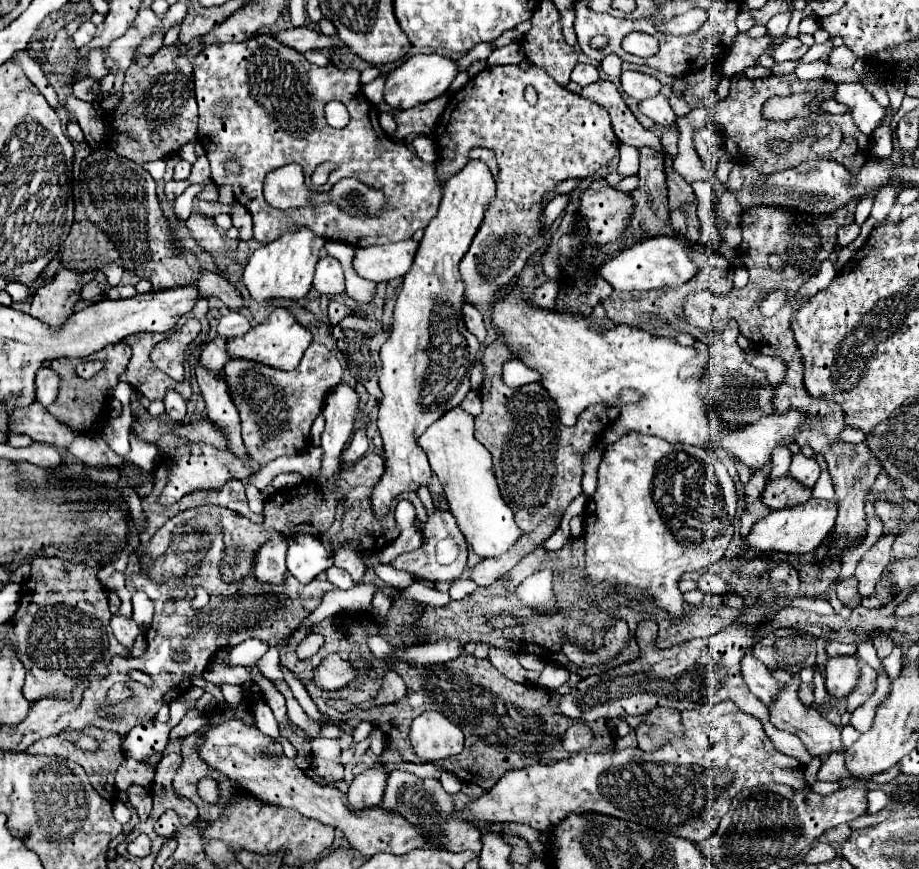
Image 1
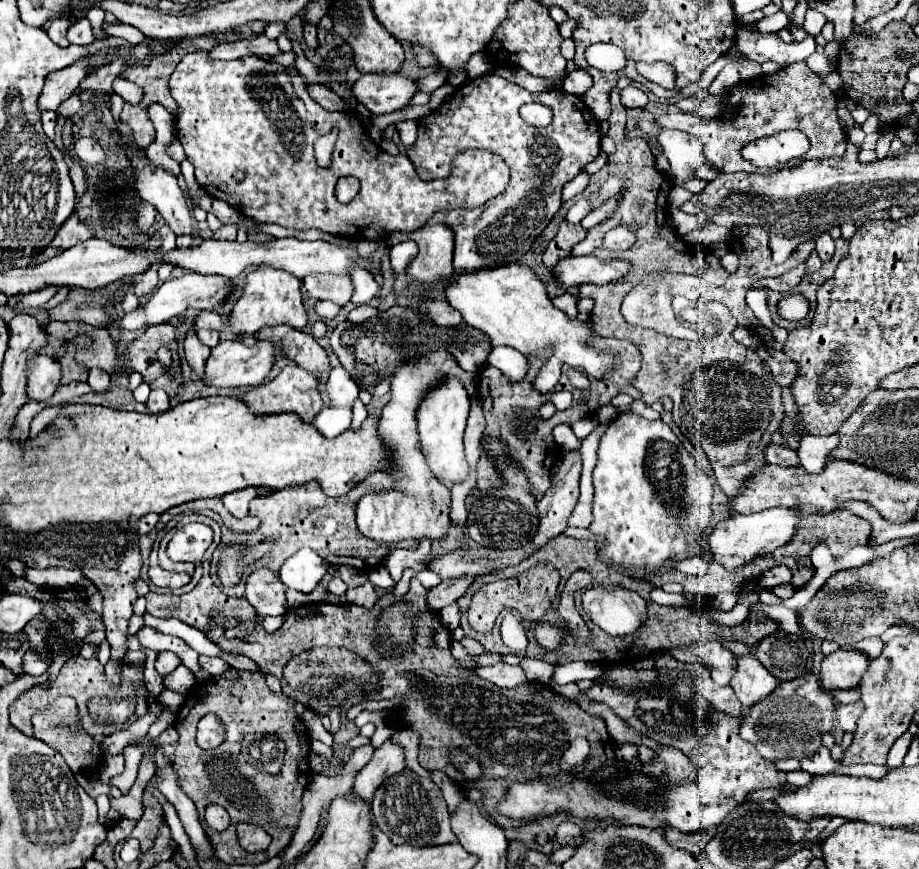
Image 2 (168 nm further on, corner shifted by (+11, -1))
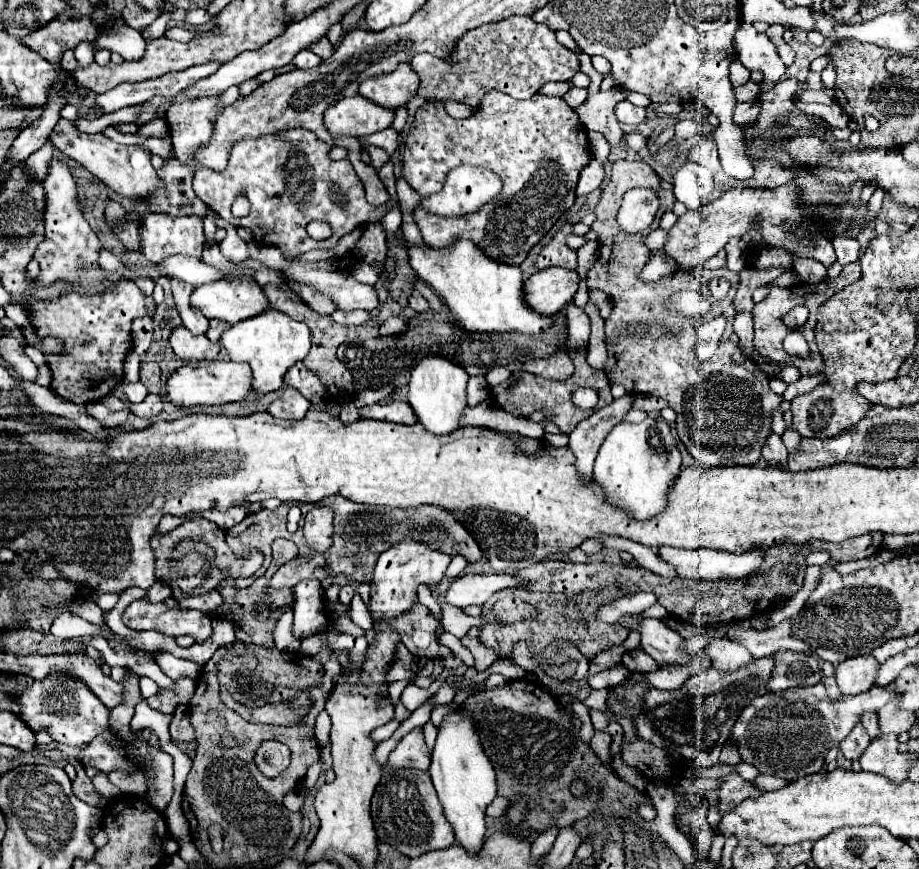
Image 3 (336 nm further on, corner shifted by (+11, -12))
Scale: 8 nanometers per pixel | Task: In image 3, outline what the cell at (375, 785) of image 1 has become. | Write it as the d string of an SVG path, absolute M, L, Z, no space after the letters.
M420 727L414 729L412 733L408 733L396 745L396 749L388 755L388 761L386 761L386 769L390 769L390 771L428 769L428 765L430 765L430 753L426 749L424 735L422 735Z

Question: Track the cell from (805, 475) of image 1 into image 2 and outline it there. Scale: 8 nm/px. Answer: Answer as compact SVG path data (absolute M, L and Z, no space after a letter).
M770 442L768 448L764 450L764 454L766 454L766 462L770 462L770 464L778 464L778 466L798 466L800 464L798 454L794 450L790 450L786 444Z

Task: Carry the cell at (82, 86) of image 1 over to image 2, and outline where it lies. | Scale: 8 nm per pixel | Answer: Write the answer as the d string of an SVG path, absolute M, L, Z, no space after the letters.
M72 94L68 100L64 100L64 102L58 106L56 114L62 116L62 118L70 118L70 116L74 116L78 110L80 110L80 98L78 98L78 94Z

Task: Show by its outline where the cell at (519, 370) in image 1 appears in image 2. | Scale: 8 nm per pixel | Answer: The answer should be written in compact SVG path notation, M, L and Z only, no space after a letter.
M496 346L490 356L488 356L488 364L496 366L502 374L506 374L512 380L520 380L524 378L526 370L528 370L528 360L524 354L520 354L518 350L506 348L506 346Z

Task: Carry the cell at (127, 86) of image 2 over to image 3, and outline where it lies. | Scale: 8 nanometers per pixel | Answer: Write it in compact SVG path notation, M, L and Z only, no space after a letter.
M156 118L143 126L140 126L136 132L142 137L154 137L165 139L169 135L169 127L166 118Z

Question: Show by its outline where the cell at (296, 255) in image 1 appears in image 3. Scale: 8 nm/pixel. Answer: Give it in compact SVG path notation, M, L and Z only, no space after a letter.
M266 309L258 317L244 319L240 323L234 323L224 335L222 335L222 345L228 351L232 361L242 361L248 363L254 375L254 391L258 393L268 393L276 391L282 385L284 373L300 359L306 357L310 351L310 341L312 341L312 331L308 325L302 321L294 321L290 315L278 311L278 309Z

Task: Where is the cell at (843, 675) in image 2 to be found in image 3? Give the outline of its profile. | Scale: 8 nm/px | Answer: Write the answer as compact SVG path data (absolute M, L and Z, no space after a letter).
M872 655L850 657L848 661L836 665L834 677L842 695L856 695L868 691L876 679L878 667L880 665L876 663L876 659L872 659Z

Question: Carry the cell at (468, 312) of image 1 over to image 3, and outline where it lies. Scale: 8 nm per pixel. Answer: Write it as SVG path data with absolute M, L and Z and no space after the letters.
M416 289L410 291L408 303L410 303L410 307L412 307L416 313L428 313L428 311L432 311L432 309L430 309L430 303L428 303Z

